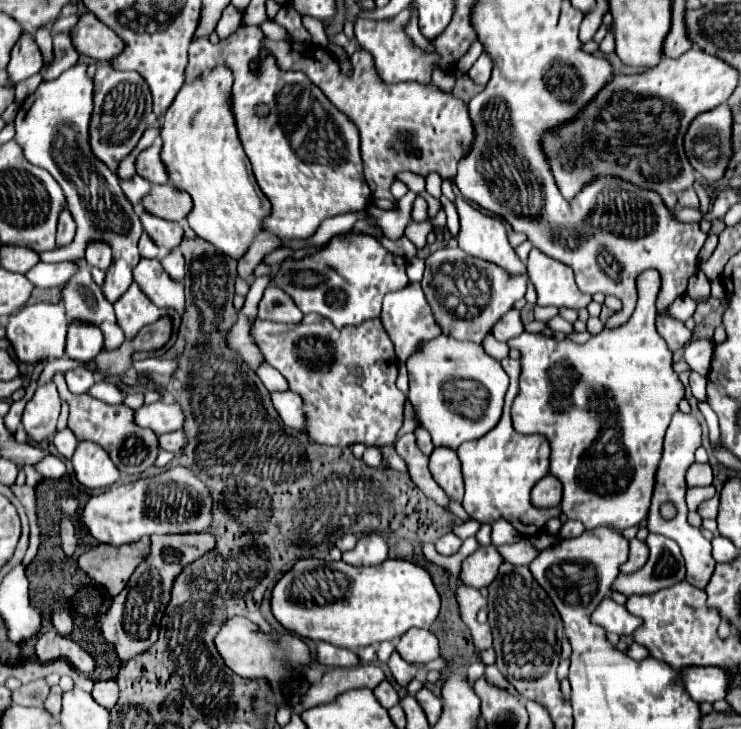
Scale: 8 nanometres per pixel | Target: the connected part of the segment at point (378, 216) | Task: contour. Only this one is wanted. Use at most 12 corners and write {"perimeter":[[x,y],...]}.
{"perimeter":[[408,191],[399,199],[397,211],[370,206],[386,237],[400,238],[412,220],[416,196]]}

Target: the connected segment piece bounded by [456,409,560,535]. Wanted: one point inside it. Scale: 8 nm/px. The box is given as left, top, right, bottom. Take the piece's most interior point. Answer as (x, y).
(506, 464)

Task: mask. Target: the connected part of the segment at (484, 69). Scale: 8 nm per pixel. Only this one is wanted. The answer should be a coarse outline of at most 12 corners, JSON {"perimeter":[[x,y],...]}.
{"perimeter":[[480,55],[468,75],[486,85],[492,73],[492,59]]}

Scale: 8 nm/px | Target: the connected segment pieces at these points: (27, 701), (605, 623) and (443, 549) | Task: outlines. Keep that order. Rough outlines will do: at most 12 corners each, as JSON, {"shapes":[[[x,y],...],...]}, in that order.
{"shapes":[[[36,679],[16,689],[16,705],[44,705],[50,685]],[[606,597],[592,621],[630,637],[642,625],[624,605]],[[454,533],[438,539],[442,555],[454,555],[462,545]]]}

